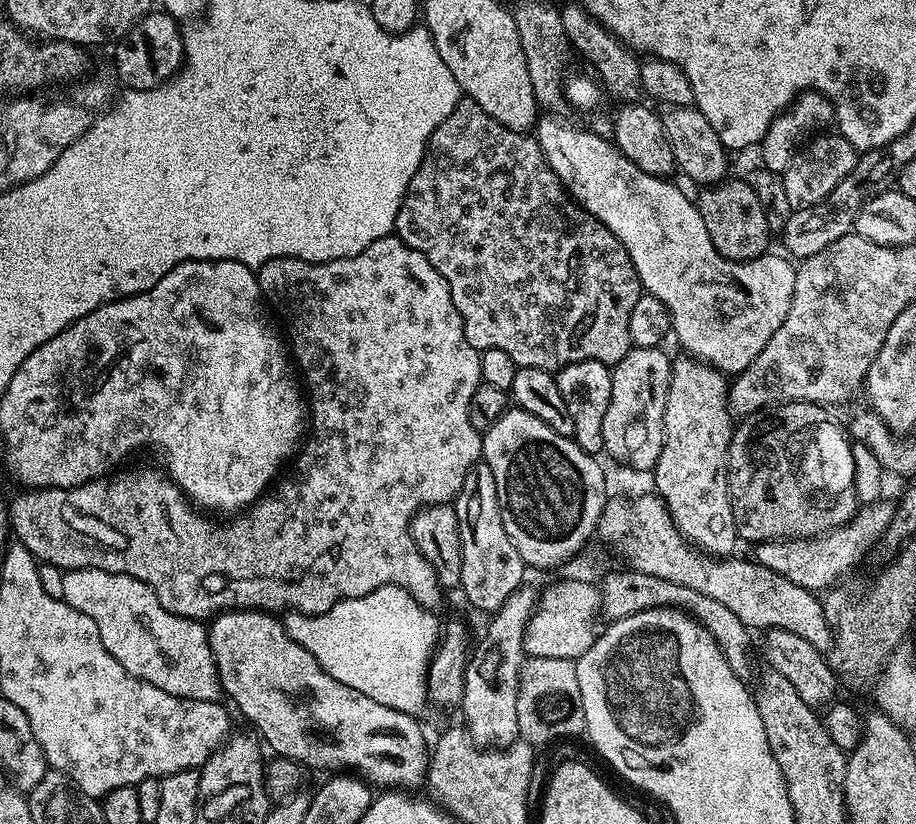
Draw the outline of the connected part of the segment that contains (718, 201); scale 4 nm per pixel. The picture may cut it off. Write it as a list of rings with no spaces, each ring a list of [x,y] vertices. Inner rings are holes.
[[[725,178],[719,184],[705,187],[700,200],[698,196],[698,207],[702,222],[706,222],[706,234],[710,234],[710,242],[714,242],[718,254],[728,260],[753,260],[769,251],[770,217],[758,202],[758,194],[750,190],[747,179],[732,179]]]

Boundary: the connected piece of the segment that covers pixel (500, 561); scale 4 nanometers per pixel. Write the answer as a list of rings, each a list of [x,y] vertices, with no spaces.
[[[483,462],[476,464],[466,474],[454,507],[460,523],[462,542],[462,578],[459,591],[480,612],[495,614],[500,607],[525,583],[526,565],[518,554],[506,526],[502,526],[502,514],[498,502],[498,486],[494,482],[494,470]]]

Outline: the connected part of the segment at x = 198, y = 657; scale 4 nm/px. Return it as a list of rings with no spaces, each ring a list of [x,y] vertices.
[[[78,568],[64,572],[63,599],[72,608],[94,618],[102,642],[114,658],[127,670],[139,677],[186,700],[219,701],[222,696],[220,675],[208,645],[208,634],[205,625],[199,619],[187,616],[176,616],[160,605],[160,600],[148,585],[123,572],[107,572],[105,568]]]

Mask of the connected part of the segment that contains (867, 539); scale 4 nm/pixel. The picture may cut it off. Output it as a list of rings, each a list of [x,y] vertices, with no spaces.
[[[881,498],[869,504],[857,507],[856,512],[842,526],[833,528],[816,537],[787,537],[783,540],[761,541],[755,548],[754,558],[757,563],[782,574],[795,585],[815,592],[830,588],[837,576],[848,572],[864,556],[868,544],[883,537],[892,517],[893,505]]]

